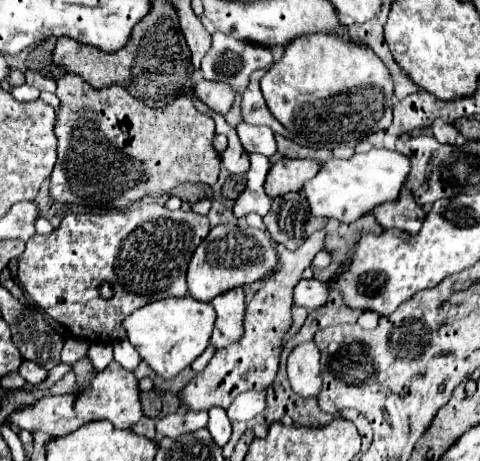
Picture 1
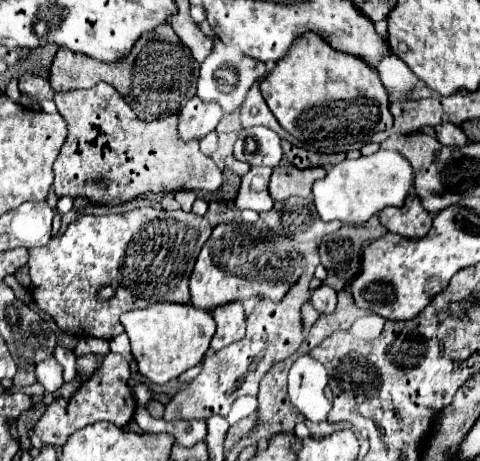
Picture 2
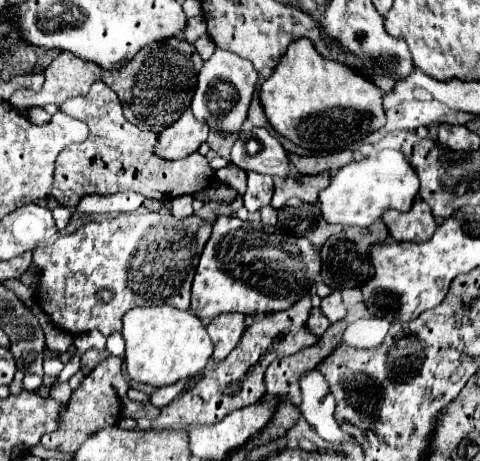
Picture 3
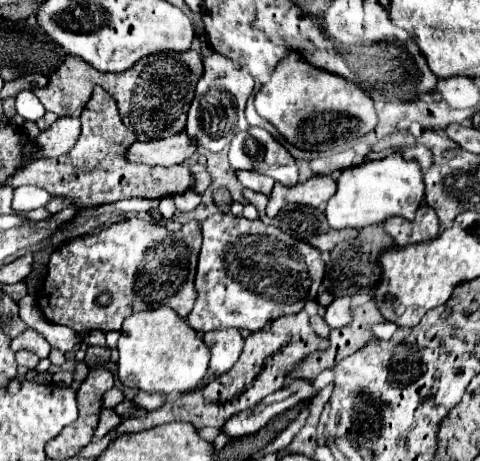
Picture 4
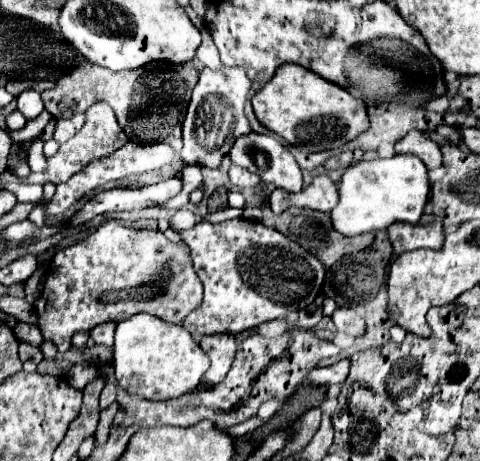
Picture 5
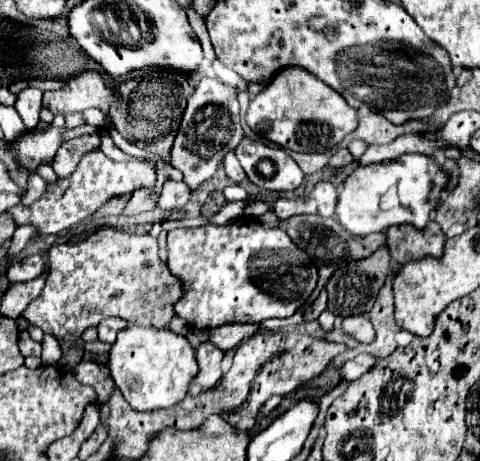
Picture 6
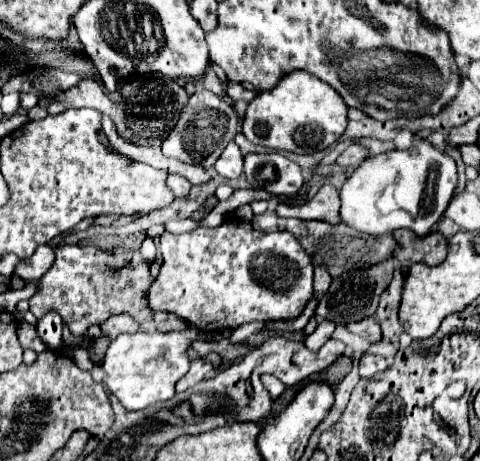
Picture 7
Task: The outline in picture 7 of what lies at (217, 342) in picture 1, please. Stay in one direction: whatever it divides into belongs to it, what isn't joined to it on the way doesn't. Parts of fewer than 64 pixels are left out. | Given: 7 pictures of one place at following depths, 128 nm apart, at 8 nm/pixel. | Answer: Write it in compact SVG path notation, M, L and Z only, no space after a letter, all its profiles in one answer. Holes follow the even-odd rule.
M206 358L194 360L192 366L190 366L190 370L188 370L188 374L176 384L176 390L178 390L178 392L184 392L184 390L192 388L192 386L198 384L200 380L204 380L212 370L214 370L214 364L212 364L210 360L206 360Z

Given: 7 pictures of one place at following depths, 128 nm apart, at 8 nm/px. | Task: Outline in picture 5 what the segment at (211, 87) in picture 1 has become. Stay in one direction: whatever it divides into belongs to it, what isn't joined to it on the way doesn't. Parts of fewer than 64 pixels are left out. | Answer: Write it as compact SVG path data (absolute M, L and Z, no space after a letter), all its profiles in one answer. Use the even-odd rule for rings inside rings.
M130 140L124 148L118 150L118 154L112 154L108 158L102 158L102 160L94 160L86 166L86 170L82 170L80 174L72 176L66 184L60 184L56 188L56 194L54 198L46 204L46 216L56 216L60 212L64 212L66 208L70 208L82 194L86 194L88 190L92 188L98 188L98 186L104 186L108 182L114 182L114 180L122 180L122 178L128 178L128 176L134 176L134 174L140 174L140 172L146 172L146 170L154 170L162 164L168 164L172 160L172 148L166 146L166 144L140 144L140 142L134 142Z

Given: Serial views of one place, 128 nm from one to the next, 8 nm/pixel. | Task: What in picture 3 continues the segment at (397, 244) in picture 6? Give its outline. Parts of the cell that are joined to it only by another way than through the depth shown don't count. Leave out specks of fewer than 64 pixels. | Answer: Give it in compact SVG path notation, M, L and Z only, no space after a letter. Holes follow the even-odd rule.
M420 198L414 200L408 212L384 212L382 222L388 226L388 232L396 242L426 242L436 230L430 206Z

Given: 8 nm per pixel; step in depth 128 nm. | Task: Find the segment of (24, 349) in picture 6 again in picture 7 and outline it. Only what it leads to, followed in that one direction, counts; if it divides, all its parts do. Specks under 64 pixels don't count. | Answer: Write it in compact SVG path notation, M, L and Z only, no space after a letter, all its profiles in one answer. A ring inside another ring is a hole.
M20 322L18 324L18 340L22 344L22 348L32 348L34 352L44 352L44 342L38 338L36 328L30 326L28 322Z

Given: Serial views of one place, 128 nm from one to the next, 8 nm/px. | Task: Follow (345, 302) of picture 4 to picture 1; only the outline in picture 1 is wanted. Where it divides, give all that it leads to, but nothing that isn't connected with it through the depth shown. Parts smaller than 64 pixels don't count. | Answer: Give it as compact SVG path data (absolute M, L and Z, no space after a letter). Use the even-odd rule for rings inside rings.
M302 278L294 288L294 302L308 310L322 306L326 302L326 296L328 296L328 284L318 282L314 278L310 278L310 280Z

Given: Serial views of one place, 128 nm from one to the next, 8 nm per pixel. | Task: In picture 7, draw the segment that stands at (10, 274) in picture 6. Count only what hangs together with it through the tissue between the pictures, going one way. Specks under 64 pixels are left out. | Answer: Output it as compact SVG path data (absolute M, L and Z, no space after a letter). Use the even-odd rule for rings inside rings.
M38 246L28 260L20 260L14 274L20 276L24 282L38 280L48 272L52 262L54 262L54 250L50 246Z

